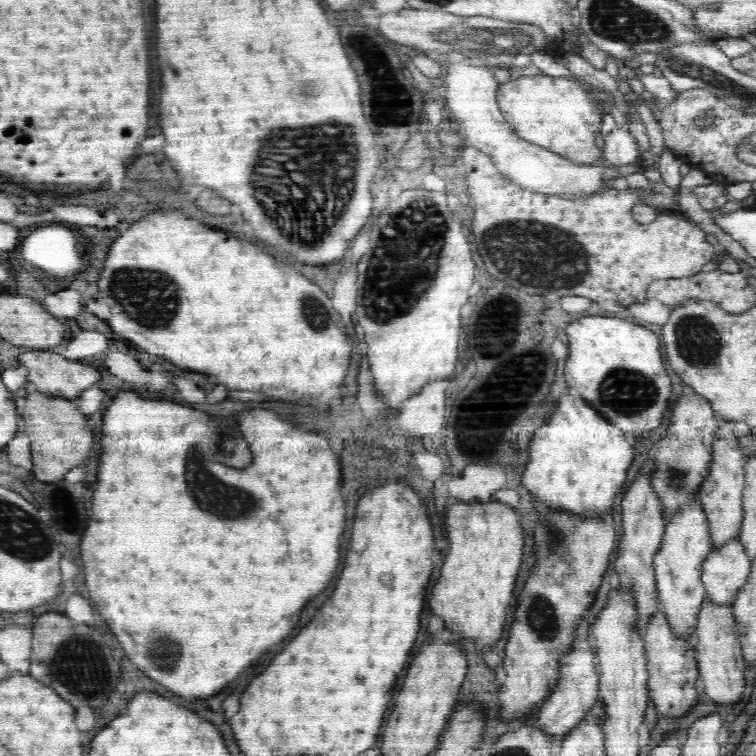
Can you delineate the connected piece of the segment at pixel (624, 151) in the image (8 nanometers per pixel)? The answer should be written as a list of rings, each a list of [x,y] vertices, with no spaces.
[[[616,128],[604,136],[602,162],[613,167],[634,164],[640,160],[640,150],[636,138],[625,128]]]

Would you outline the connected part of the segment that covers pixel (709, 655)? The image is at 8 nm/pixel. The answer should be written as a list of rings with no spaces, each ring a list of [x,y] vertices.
[[[705,600],[694,632],[694,646],[698,650],[698,668],[700,677],[704,680],[704,692],[712,702],[730,706],[742,698],[745,690],[745,680],[736,653],[737,632],[733,622],[732,606],[713,606]]]

